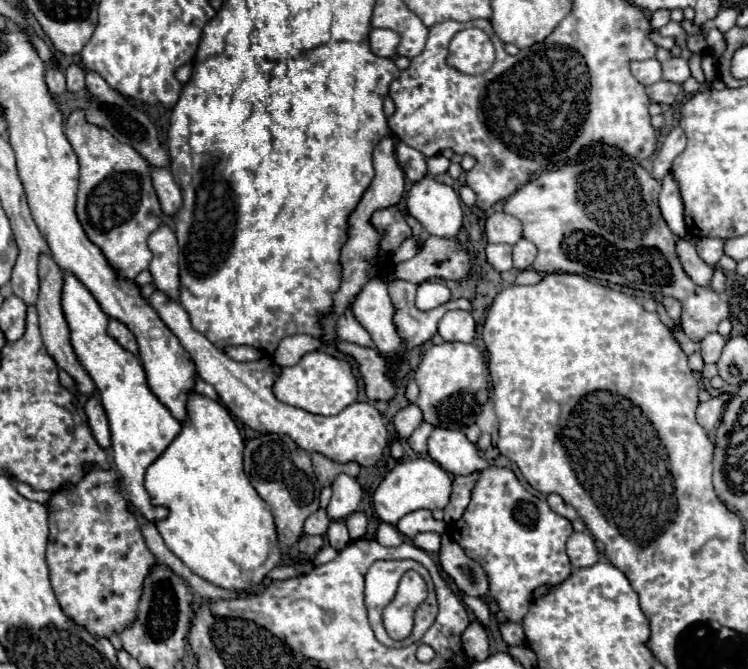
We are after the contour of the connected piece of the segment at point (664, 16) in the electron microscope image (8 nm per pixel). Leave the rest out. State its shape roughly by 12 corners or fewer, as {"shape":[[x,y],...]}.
{"shape":[[658,9],[650,17],[654,29],[670,21],[668,9]]}

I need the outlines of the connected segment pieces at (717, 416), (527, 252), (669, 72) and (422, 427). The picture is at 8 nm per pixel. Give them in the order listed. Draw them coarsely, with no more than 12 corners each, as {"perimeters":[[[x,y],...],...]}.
{"perimeters":[[[730,393],[710,397],[698,405],[696,419],[704,429],[720,425]],[[528,239],[514,245],[514,267],[524,271],[536,259],[536,245]],[[656,51],[664,81],[684,83],[690,77],[686,59]],[[420,423],[408,437],[416,453],[426,453],[426,441],[432,433],[430,423]]]}

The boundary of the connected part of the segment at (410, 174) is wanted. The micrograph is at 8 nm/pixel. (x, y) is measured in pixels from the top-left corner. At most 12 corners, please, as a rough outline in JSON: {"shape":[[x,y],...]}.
{"shape":[[404,141],[396,145],[396,159],[410,183],[428,173],[426,157]]}

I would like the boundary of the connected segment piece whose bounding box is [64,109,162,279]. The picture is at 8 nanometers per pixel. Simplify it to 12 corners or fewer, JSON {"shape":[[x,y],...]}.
{"shape":[[84,109],[76,215],[120,277],[148,269],[162,223],[152,167]]}

